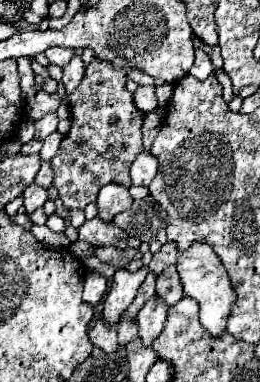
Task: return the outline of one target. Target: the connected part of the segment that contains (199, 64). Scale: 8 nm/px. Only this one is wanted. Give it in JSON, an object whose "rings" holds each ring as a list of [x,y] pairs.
{"rings":[[[198,48],[194,52],[194,56],[196,56],[196,60],[194,60],[194,66],[190,68],[190,74],[196,76],[196,78],[200,78],[200,80],[208,78],[208,74],[212,72],[212,62],[210,62],[208,54],[202,48]]]}

